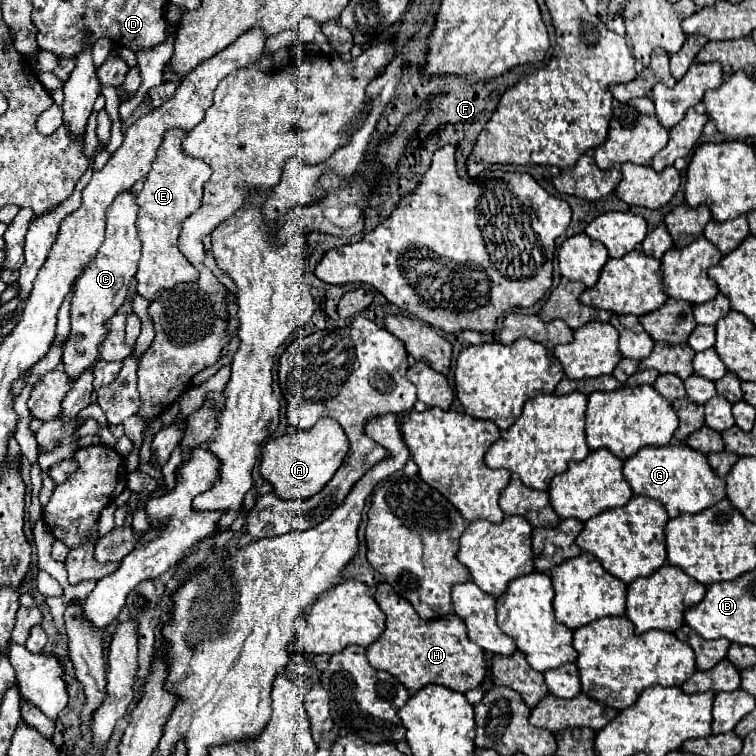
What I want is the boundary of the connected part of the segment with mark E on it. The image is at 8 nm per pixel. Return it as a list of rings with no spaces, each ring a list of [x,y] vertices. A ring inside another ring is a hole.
[[[170,129],[164,137],[164,143],[158,149],[158,155],[152,163],[152,171],[146,175],[142,189],[138,193],[140,215],[136,219],[138,237],[142,239],[142,257],[138,261],[138,287],[136,291],[152,301],[160,289],[172,289],[176,283],[196,281],[198,273],[188,263],[188,259],[178,249],[178,235],[182,221],[200,207],[202,187],[210,177],[210,169],[204,161],[188,157],[182,149],[182,139],[188,135],[184,129]]]

